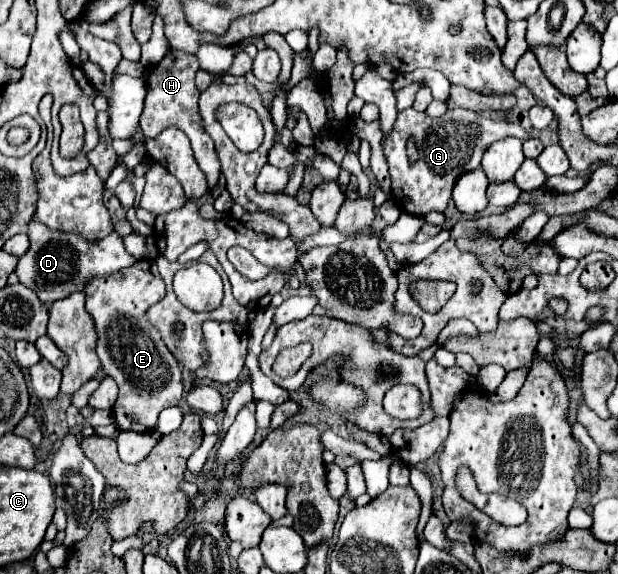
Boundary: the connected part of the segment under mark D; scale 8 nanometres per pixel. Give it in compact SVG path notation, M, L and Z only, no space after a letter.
M32 219L28 227L28 237L30 237L30 249L26 255L20 257L16 265L16 275L22 285L38 293L44 305L52 305L54 301L64 299L74 291L82 291L88 277L110 275L118 269L132 267L136 263L136 257L132 257L124 249L124 243L116 231L112 231L106 239L88 245L78 235L66 235L64 231L50 231L48 227Z

